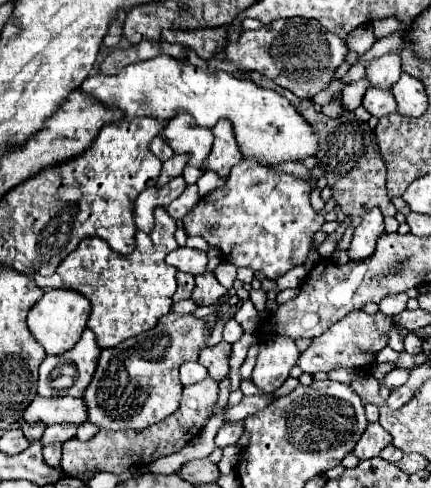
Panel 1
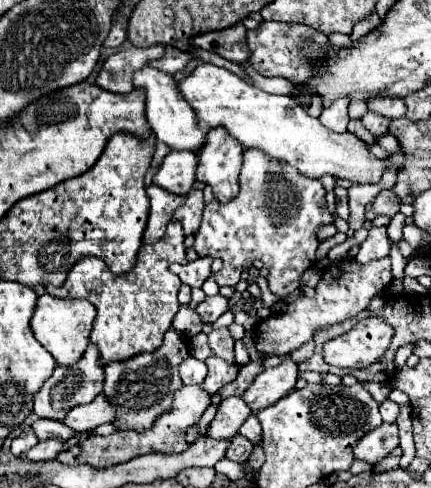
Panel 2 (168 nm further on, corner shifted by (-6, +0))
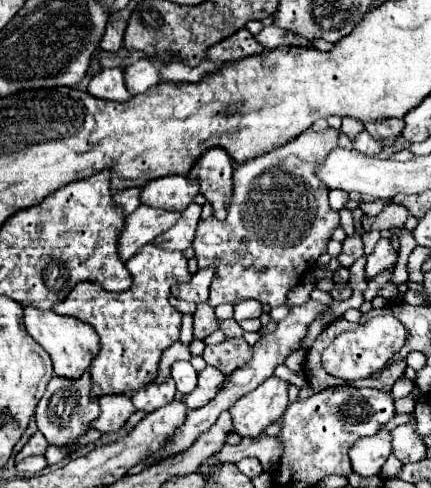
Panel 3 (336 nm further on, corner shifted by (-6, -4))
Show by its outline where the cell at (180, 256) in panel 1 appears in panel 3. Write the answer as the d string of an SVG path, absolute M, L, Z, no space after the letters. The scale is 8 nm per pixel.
M200 269L188 283L174 287L174 297L192 301L196 305L204 303L208 299L208 289L210 289L210 281L212 281L214 273L216 271L212 271L212 269Z

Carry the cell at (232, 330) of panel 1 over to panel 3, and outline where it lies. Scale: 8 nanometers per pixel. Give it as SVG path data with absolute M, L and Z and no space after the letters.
M228 319L228 321L220 321L220 325L218 325L218 329L228 337L228 339L232 339L232 337L242 337L244 335L244 329L234 321L234 319Z

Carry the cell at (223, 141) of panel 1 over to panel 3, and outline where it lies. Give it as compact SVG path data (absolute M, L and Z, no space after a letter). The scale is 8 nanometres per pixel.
M208 149L192 169L192 177L200 181L200 193L214 209L216 219L226 219L226 211L232 199L232 159L222 149Z

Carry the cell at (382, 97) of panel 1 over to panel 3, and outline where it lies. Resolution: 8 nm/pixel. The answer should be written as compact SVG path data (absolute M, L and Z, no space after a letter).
M362 131L356 135L354 139L354 149L360 151L362 155L368 155L368 157L376 157L380 151L382 151L382 145L378 141L374 141L368 131Z

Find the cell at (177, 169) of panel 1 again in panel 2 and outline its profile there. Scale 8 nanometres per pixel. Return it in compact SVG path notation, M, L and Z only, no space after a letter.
M170 151L162 161L158 173L154 175L154 183L162 189L186 195L196 181L194 169L198 165L198 155L192 151Z

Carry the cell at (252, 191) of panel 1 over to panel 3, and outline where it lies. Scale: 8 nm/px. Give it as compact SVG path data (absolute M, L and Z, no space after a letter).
M308 129L298 139L234 167L234 197L228 217L224 221L218 221L216 217L200 221L192 241L198 269L216 269L208 299L210 307L218 307L222 303L238 305L246 299L256 299L270 307L284 305L288 291L300 283L304 273L310 269L310 263L314 261L316 265L316 259L326 253L328 241L334 229L340 225L340 215L328 205L328 187L316 179L316 163L320 163L320 159L324 159L324 155L336 147L338 135L340 133L336 129L328 129L326 133Z

